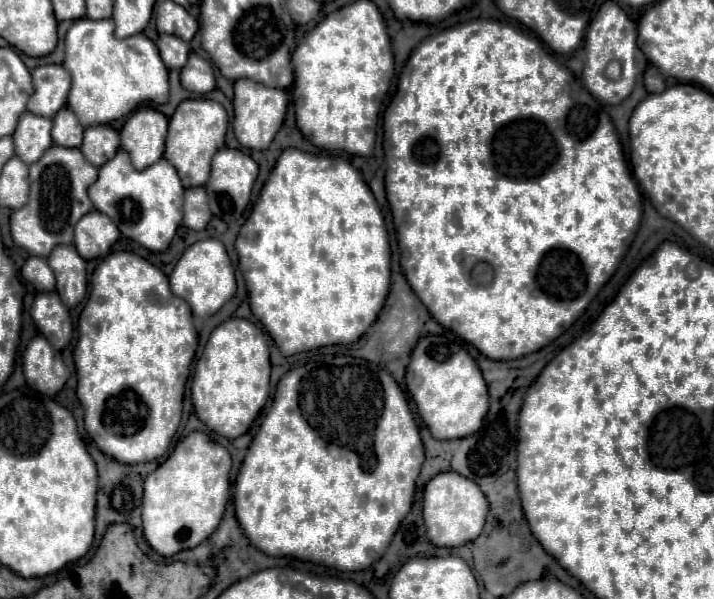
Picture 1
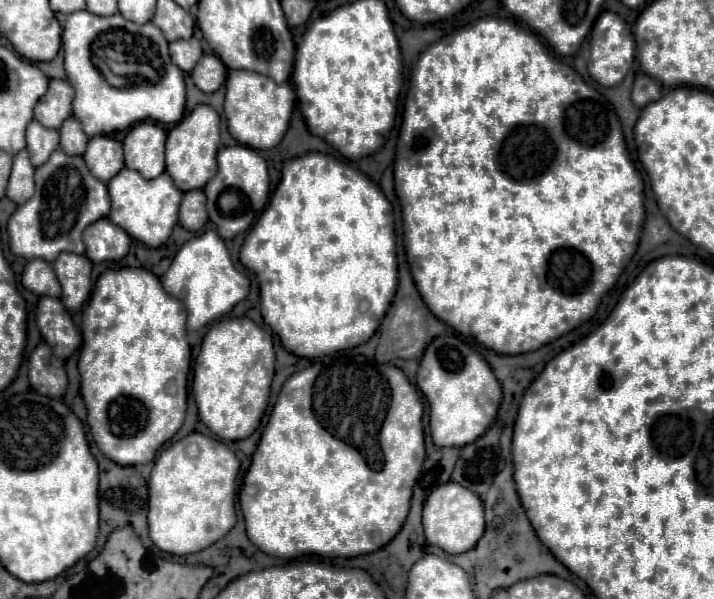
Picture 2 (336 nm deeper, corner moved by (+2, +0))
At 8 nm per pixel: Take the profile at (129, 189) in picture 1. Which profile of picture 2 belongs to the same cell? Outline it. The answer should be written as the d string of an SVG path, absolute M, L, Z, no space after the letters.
M121 169L121 173L107 183L107 187L111 197L111 211L107 215L109 221L121 225L121 229L125 229L133 239L149 247L159 247L169 239L177 223L183 193L173 185L173 179L167 173L161 173L155 179L143 179L133 169Z

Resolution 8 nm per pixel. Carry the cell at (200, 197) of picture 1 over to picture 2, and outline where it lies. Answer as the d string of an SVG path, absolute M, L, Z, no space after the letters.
M189 191L183 195L179 223L189 231L199 231L207 223L205 193L203 191Z

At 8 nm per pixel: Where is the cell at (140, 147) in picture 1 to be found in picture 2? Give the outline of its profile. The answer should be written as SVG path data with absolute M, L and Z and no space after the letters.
M137 123L133 129L129 129L127 137L123 139L123 151L125 151L125 167L137 169L143 177L159 177L165 171L165 129L157 123Z

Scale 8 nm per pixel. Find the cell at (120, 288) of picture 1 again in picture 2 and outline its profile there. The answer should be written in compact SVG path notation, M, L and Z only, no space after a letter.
M141 267L107 269L99 275L81 315L83 347L79 357L81 395L87 405L91 435L105 457L119 465L151 463L163 443L179 431L187 409L187 375L191 349L185 331L185 305L165 293L155 273Z

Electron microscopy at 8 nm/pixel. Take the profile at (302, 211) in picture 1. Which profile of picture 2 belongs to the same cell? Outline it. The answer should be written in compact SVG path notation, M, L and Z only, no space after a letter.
M307 153L289 159L267 209L243 241L239 261L255 273L263 321L279 335L287 351L299 357L321 357L357 347L377 331L397 289L389 201L358 169L331 155Z

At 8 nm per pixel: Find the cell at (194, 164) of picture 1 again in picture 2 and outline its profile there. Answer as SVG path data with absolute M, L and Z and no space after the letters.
M197 105L183 121L179 121L167 135L165 157L167 173L181 191L203 189L207 181L217 173L215 153L219 147L219 113L209 105Z

